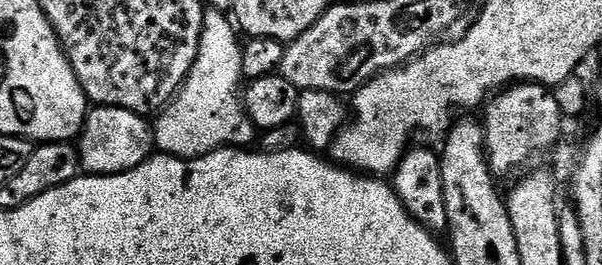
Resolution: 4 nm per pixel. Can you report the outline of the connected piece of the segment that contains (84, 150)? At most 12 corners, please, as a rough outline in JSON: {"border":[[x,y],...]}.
{"border":[[92,106],[77,140],[85,175],[137,169],[153,127],[120,107]]}

